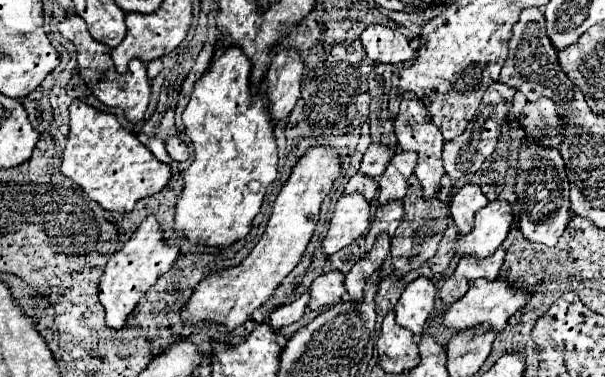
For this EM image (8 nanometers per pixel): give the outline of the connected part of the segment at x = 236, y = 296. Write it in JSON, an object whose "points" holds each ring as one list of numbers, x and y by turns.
{"points":[[312,146,304,152,304,156,292,168,290,178,282,186,276,196,272,216,266,224,266,232,260,242,252,248,248,258,234,268,216,272,202,280,180,316,186,326,198,322,214,322,226,326,230,332,242,326,254,310,258,310,282,284,282,280,292,272,292,268,300,262,320,218,320,204,332,190,334,180,340,176,340,154,328,146]]}

